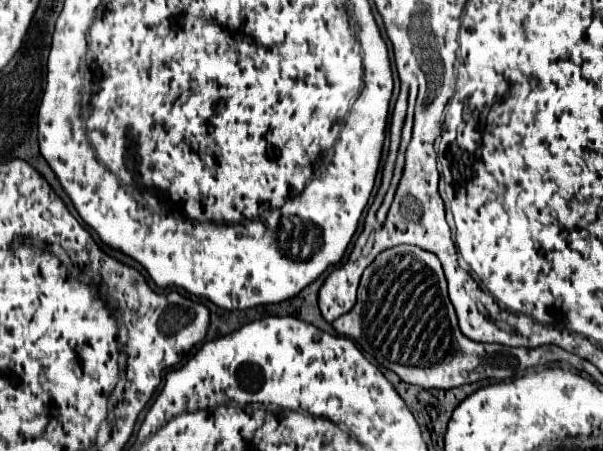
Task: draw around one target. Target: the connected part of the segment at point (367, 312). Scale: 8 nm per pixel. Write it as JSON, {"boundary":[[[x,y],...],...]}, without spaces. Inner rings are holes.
{"boundary":[[[397,245],[381,251],[365,269],[355,307],[341,315],[333,329],[353,339],[381,367],[397,373],[405,383],[423,389],[453,389],[483,379],[511,379],[537,365],[565,363],[583,371],[583,359],[555,345],[537,349],[483,345],[465,339],[457,327],[453,305],[447,297],[447,281],[439,259],[415,245]],[[485,349],[485,351],[483,351]]]}

